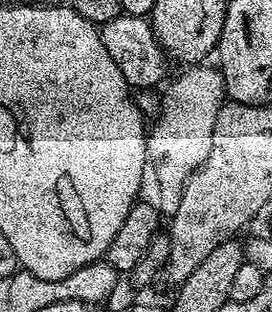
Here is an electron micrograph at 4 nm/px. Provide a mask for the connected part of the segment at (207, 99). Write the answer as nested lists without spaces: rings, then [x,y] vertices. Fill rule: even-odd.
[[[200,63],[188,67],[184,74],[172,85],[172,93],[159,99],[155,90],[139,90],[134,97],[141,113],[151,115],[160,107],[156,122],[151,122],[148,135],[148,164],[150,173],[156,176],[156,197],[158,208],[165,218],[178,211],[178,203],[182,203],[182,191],[190,175],[204,164],[210,155],[210,147],[214,143],[214,127],[218,119],[218,111],[226,104],[224,77],[219,68]]]

